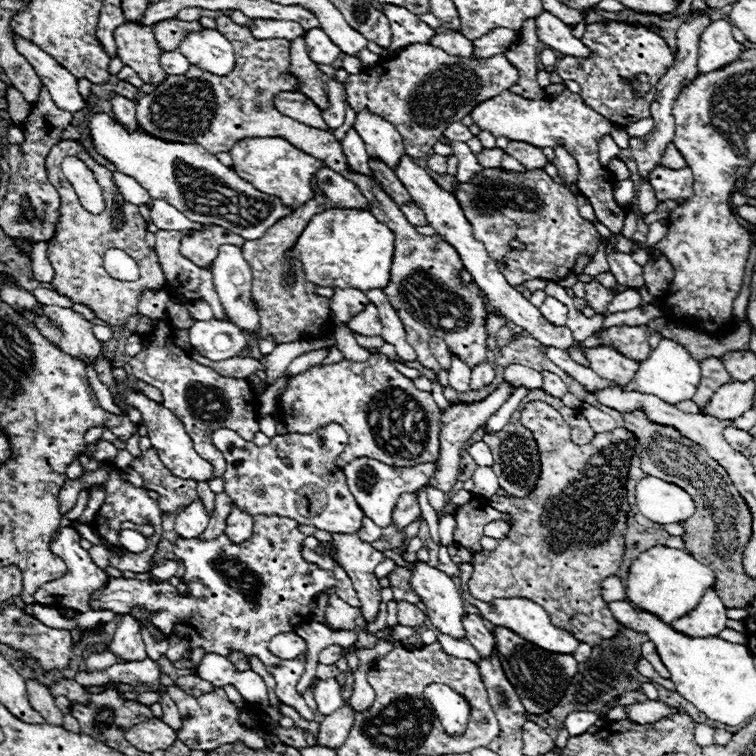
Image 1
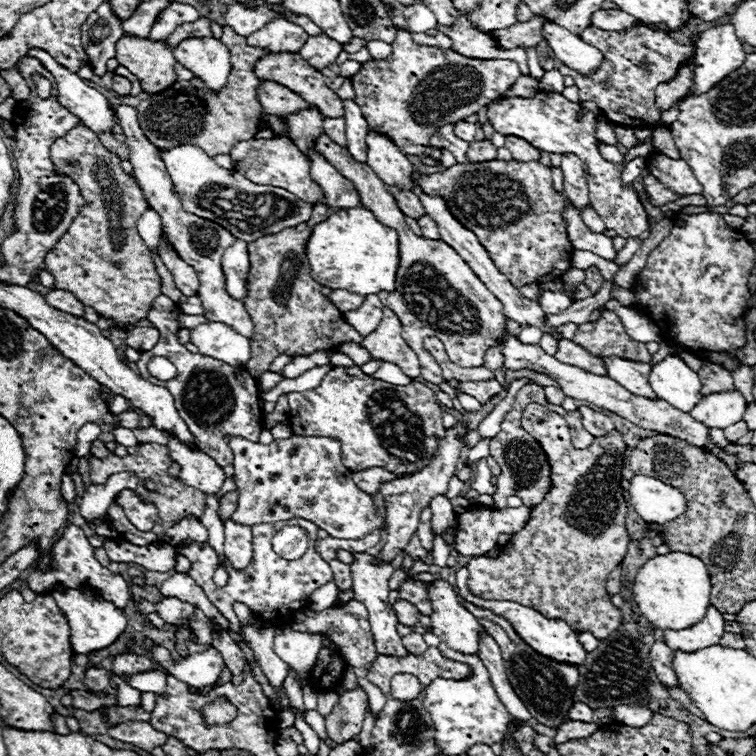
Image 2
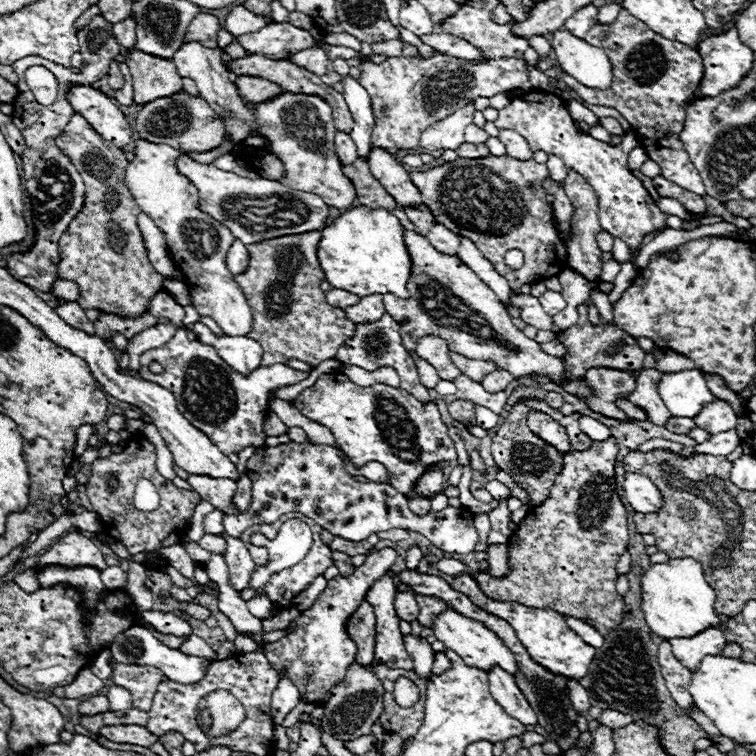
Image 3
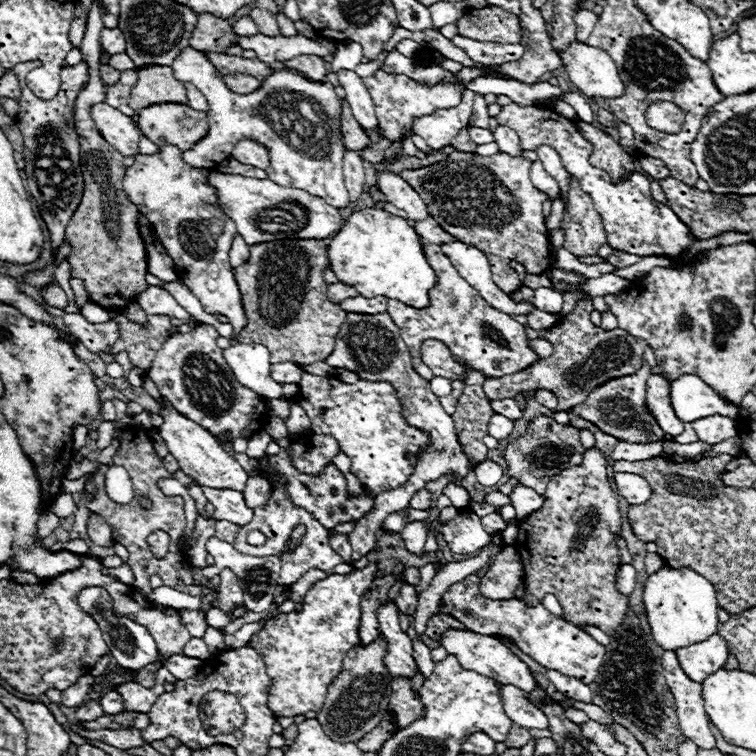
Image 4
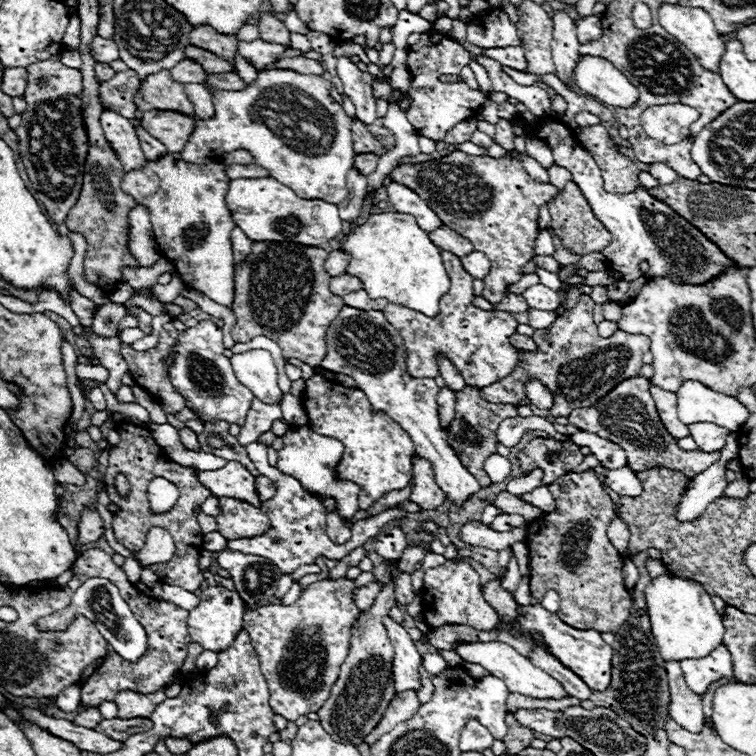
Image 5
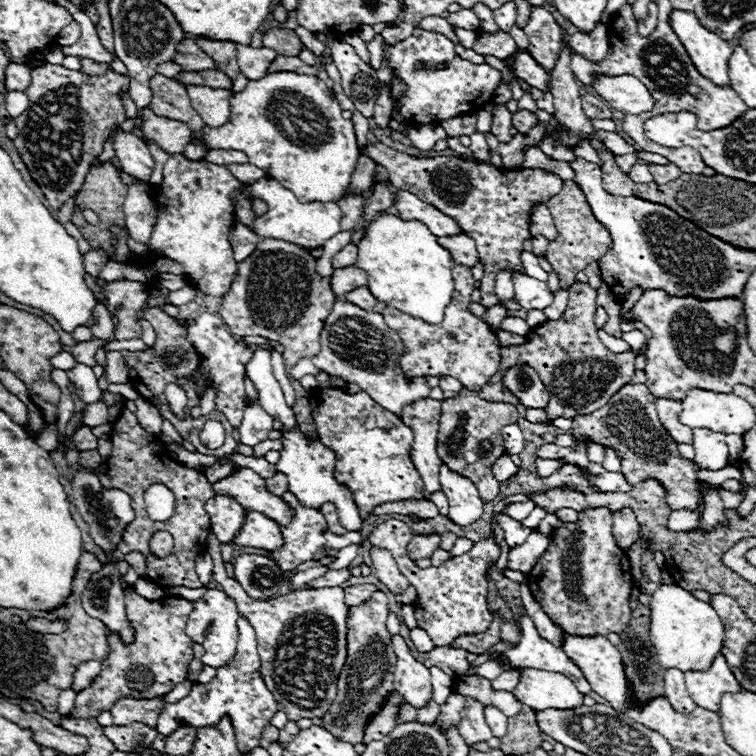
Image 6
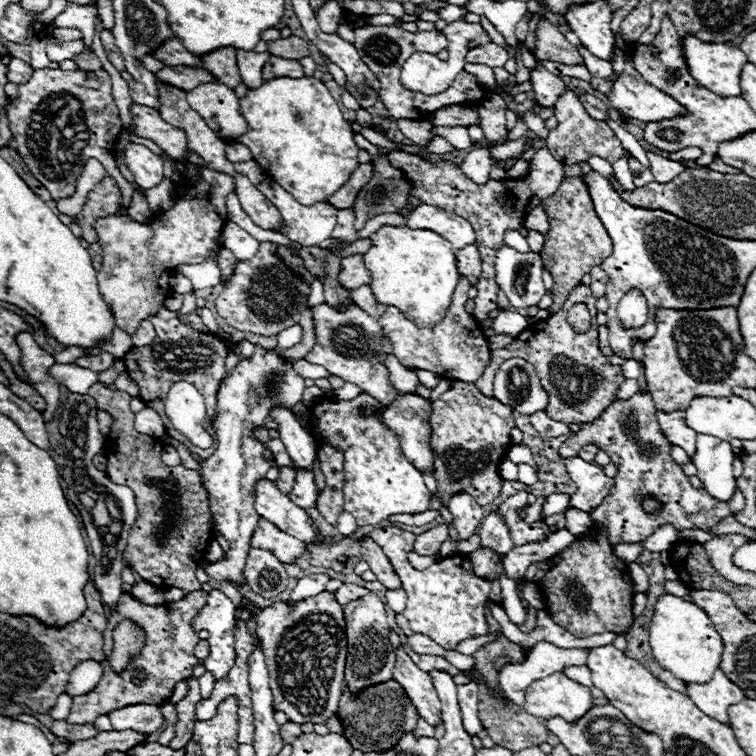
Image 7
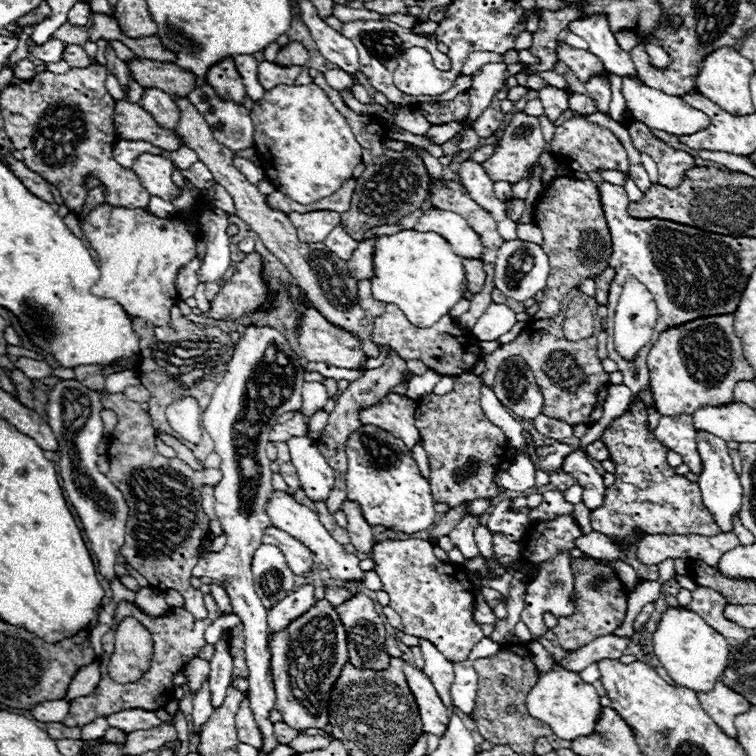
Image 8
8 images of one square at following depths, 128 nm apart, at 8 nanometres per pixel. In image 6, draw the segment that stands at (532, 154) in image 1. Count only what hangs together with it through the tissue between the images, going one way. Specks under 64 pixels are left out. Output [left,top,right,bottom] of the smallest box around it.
[490,104,512,142]

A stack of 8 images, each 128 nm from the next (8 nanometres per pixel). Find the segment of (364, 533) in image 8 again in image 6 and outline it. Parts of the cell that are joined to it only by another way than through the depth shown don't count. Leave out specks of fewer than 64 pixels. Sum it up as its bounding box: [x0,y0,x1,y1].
[370,548,410,594]

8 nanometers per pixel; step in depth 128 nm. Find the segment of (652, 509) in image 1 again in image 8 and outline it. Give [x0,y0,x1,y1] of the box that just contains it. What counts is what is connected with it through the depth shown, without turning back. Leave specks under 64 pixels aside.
[562,450,606,510]

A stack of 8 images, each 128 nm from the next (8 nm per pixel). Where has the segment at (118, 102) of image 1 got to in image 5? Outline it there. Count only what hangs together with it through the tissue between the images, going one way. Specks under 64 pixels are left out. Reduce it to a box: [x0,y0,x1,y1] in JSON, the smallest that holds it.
[122,152,234,308]

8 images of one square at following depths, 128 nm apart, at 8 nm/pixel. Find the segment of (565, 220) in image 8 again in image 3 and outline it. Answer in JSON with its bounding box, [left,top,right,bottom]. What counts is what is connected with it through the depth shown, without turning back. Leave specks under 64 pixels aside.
[564,170,602,282]

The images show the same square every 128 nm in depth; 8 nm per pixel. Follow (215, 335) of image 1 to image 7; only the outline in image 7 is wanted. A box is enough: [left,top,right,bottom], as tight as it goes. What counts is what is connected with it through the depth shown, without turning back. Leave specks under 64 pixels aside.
[270,326,316,468]

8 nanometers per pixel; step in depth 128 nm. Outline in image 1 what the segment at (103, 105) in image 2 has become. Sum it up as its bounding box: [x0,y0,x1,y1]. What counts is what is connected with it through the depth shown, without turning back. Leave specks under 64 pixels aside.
[14,34,86,112]

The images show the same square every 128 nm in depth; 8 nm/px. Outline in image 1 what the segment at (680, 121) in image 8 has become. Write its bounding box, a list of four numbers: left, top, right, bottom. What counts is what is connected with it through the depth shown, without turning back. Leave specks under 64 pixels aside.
[534,10,590,56]

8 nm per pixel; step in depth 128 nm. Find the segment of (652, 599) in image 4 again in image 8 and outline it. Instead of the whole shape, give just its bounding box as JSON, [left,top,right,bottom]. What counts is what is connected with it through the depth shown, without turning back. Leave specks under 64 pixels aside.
[652,606,728,692]

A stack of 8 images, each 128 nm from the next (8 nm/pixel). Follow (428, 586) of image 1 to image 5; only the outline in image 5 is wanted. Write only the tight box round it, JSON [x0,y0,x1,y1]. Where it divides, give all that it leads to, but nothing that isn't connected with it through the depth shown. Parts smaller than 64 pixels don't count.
[458,642,568,698]

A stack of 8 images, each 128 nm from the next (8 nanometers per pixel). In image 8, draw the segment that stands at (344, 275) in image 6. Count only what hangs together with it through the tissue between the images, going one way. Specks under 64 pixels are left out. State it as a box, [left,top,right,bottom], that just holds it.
[346,240,376,280]

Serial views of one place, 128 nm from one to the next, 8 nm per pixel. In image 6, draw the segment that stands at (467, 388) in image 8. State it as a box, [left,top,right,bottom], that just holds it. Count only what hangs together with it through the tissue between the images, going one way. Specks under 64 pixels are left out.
[372,390,518,518]

